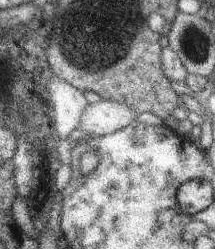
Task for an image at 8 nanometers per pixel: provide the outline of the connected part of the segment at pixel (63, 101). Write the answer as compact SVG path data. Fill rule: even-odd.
M52 77L48 92L53 106L54 125L58 137L67 140L70 132L78 128L83 112L89 107L88 100L84 92L76 90L74 86L56 77Z

